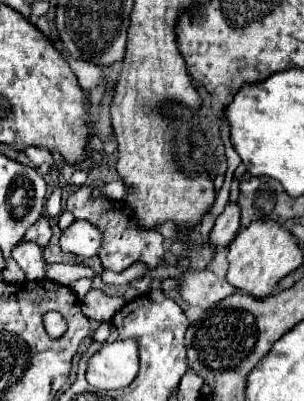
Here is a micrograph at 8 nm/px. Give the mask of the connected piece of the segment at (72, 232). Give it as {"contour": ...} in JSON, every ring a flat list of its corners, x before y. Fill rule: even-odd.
{"contour":[[74,221,68,229,62,231,60,237,60,247,64,249,64,253,72,253,78,257,94,257,100,249,102,243,102,233,86,223,86,221]]}

